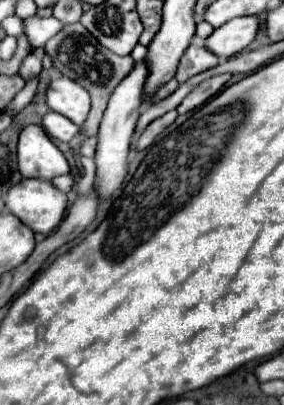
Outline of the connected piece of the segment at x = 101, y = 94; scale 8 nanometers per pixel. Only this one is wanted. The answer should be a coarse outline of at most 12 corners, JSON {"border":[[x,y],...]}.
{"border":[[81,23],[47,41],[55,69],[91,93],[85,139],[133,69]]}

